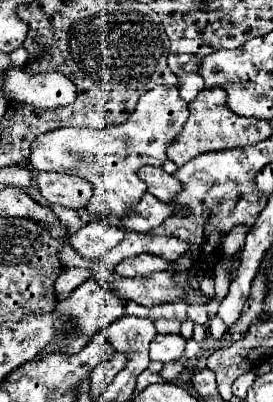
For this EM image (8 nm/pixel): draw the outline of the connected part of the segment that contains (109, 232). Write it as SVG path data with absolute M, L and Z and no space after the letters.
M94 220L84 224L78 232L70 234L70 244L80 256L100 260L106 250L112 250L124 238L124 234L124 228L116 228L104 220Z

